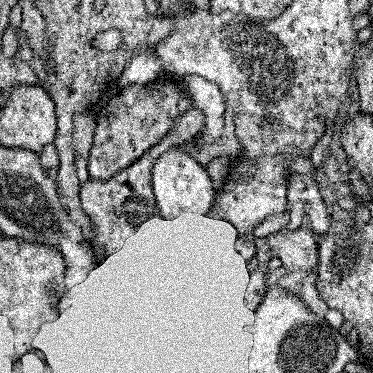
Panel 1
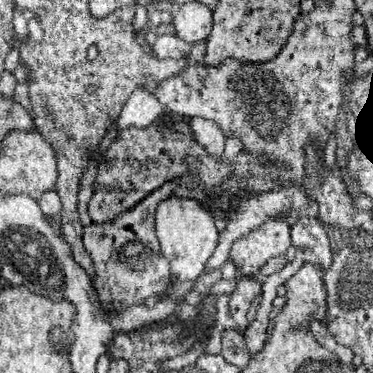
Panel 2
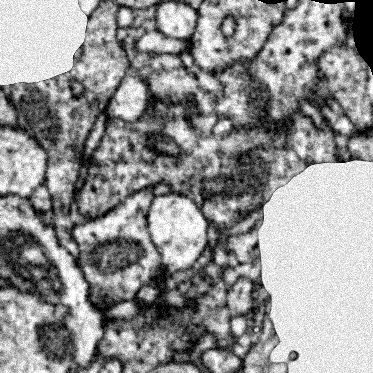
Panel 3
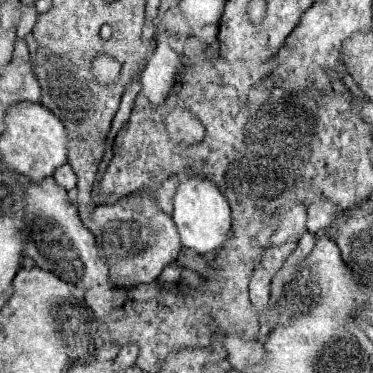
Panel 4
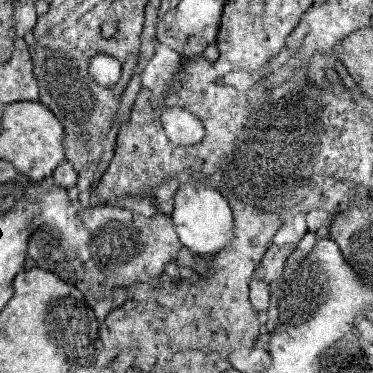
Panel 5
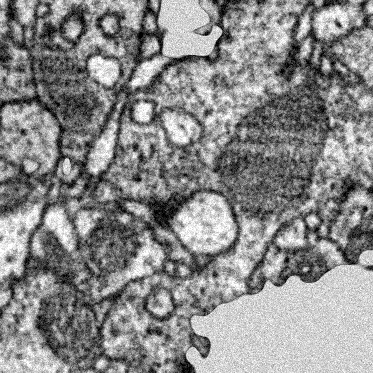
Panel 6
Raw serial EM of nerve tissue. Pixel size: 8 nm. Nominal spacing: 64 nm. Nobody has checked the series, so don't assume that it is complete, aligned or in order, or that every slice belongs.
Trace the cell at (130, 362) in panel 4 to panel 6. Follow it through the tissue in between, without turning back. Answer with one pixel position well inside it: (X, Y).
(117, 371)

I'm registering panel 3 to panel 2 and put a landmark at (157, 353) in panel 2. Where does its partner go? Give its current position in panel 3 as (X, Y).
(153, 347)

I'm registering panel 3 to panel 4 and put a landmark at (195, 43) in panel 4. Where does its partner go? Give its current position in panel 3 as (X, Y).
(167, 60)

